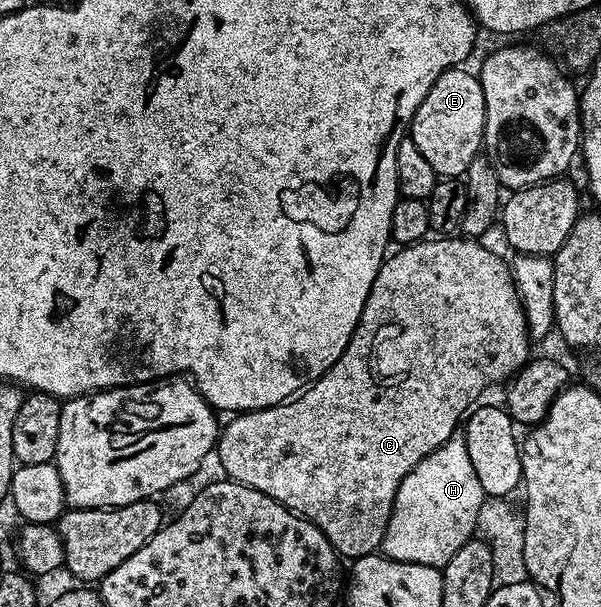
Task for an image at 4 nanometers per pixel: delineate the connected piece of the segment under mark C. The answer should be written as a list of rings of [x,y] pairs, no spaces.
[[[437,235],[432,239],[417,241],[414,245],[398,248],[398,253],[390,252],[379,267],[379,275],[375,275],[375,283],[371,283],[371,295],[367,295],[367,303],[363,307],[363,315],[359,315],[359,323],[339,359],[319,380],[314,381],[300,395],[294,396],[279,405],[266,409],[253,409],[249,413],[239,413],[228,418],[220,430],[215,446],[215,457],[221,460],[221,469],[230,481],[251,487],[255,491],[263,491],[280,505],[286,505],[294,513],[317,526],[338,554],[345,559],[365,557],[368,553],[377,553],[381,540],[385,538],[385,528],[393,514],[395,495],[399,491],[399,483],[431,451],[435,451],[453,433],[458,432],[463,418],[478,404],[481,392],[492,381],[508,382],[513,374],[518,373],[530,360],[528,321],[524,307],[517,293],[513,272],[507,261],[497,253],[492,253],[480,240],[470,239],[464,235]]]

